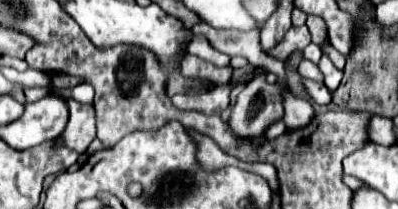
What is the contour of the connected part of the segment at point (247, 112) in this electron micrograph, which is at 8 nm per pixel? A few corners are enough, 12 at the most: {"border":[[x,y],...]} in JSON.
{"border":[[258,75],[238,95],[228,123],[238,137],[282,119],[280,87]]}

